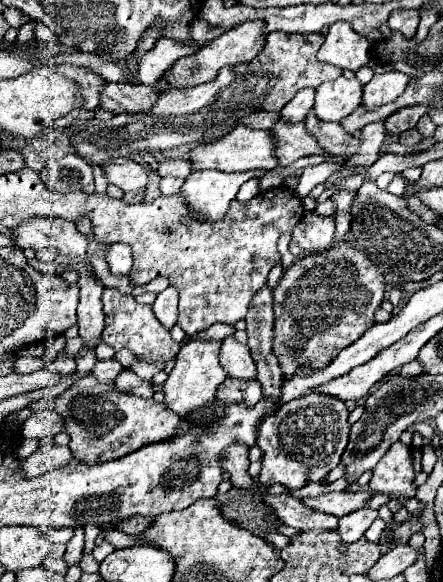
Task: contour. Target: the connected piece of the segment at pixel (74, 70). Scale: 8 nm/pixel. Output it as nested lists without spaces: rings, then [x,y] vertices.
[[[56,66],[54,70],[58,72],[64,72],[64,76],[76,80],[82,88],[82,94],[84,94],[84,110],[94,110],[98,104],[100,104],[100,92],[106,88],[106,80],[102,76],[96,76],[92,70],[88,68],[78,68],[78,66]]]

